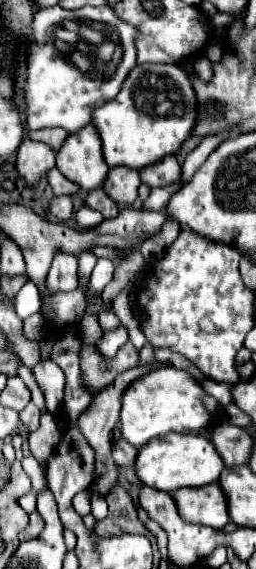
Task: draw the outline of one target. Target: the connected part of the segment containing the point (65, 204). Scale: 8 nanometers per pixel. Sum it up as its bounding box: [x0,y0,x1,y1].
[48,195,72,219]

